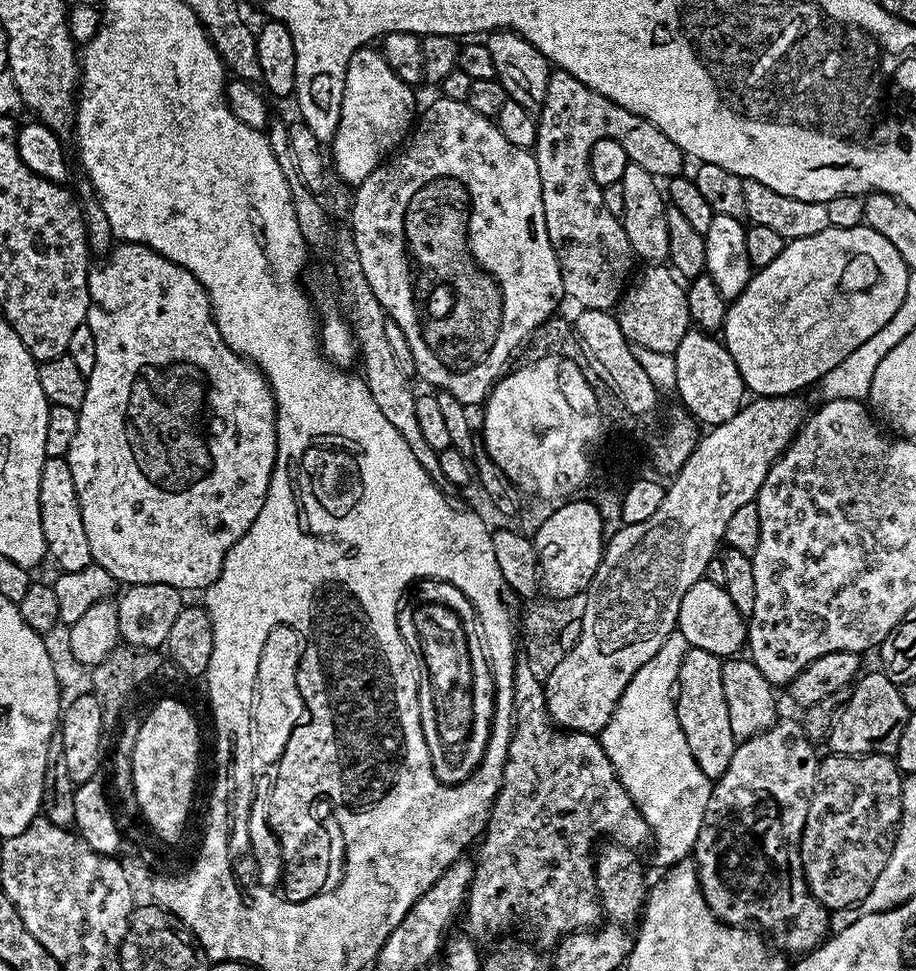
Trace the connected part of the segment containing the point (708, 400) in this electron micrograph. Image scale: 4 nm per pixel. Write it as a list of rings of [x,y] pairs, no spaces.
[[[697,328],[689,329],[673,352],[675,360],[674,390],[678,392],[679,403],[696,414],[706,426],[715,426],[729,421],[739,412],[746,400],[746,389],[737,363],[730,357],[727,347],[713,335]]]

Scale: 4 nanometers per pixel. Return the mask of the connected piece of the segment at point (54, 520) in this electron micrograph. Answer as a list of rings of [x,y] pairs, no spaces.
[[[62,456],[47,457],[40,479],[40,513],[42,534],[46,534],[48,556],[56,559],[60,572],[86,570],[90,566],[90,542],[86,538],[86,526],[82,526],[82,510],[78,506],[78,494],[74,490],[74,474],[70,474],[67,459]]]

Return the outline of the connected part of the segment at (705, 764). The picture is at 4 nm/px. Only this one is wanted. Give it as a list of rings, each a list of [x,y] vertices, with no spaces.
[[[689,647],[680,667],[674,692],[678,722],[694,762],[709,778],[718,778],[730,766],[730,758],[738,743],[730,730],[730,713],[726,710],[726,694],[722,694],[722,660],[701,648]]]

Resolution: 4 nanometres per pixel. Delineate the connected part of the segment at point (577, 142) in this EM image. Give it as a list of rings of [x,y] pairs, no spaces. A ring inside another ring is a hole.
[[[553,71],[548,78],[544,104],[538,113],[534,149],[538,162],[538,178],[542,182],[542,210],[546,214],[546,234],[550,234],[550,242],[560,263],[565,297],[569,301],[577,300],[581,309],[612,310],[617,307],[625,293],[626,280],[624,282],[623,276],[632,268],[634,253],[630,238],[626,238],[623,221],[607,209],[603,189],[594,182],[590,172],[590,150],[594,142],[602,138],[611,138],[612,141],[618,142],[626,152],[629,163],[642,167],[642,170],[654,177],[671,178],[685,171],[686,157],[683,150],[667,138],[658,126],[610,102],[610,98],[590,90],[569,72]]]

